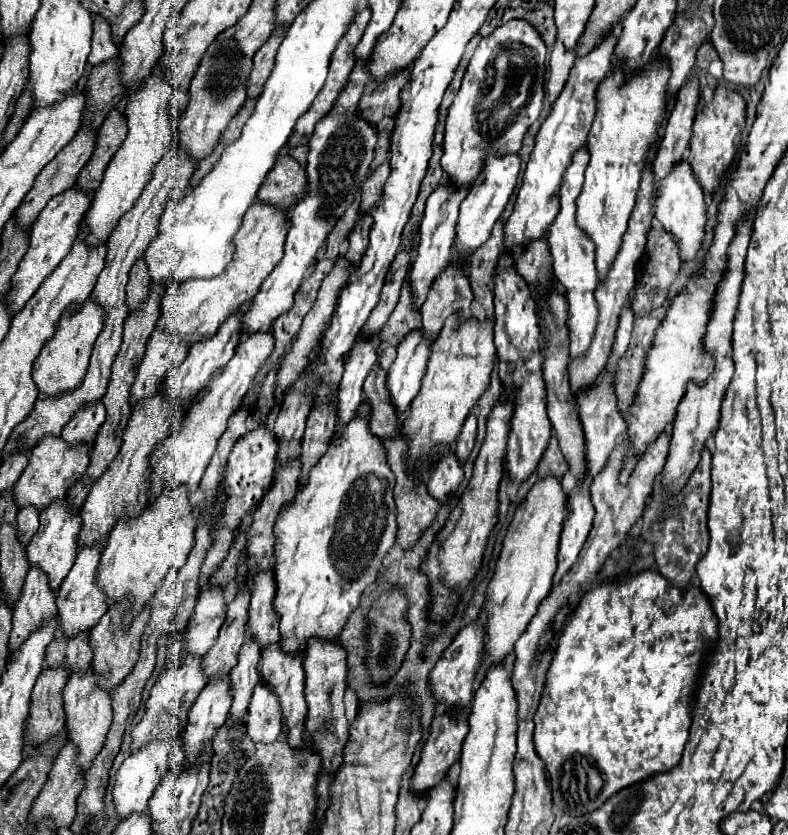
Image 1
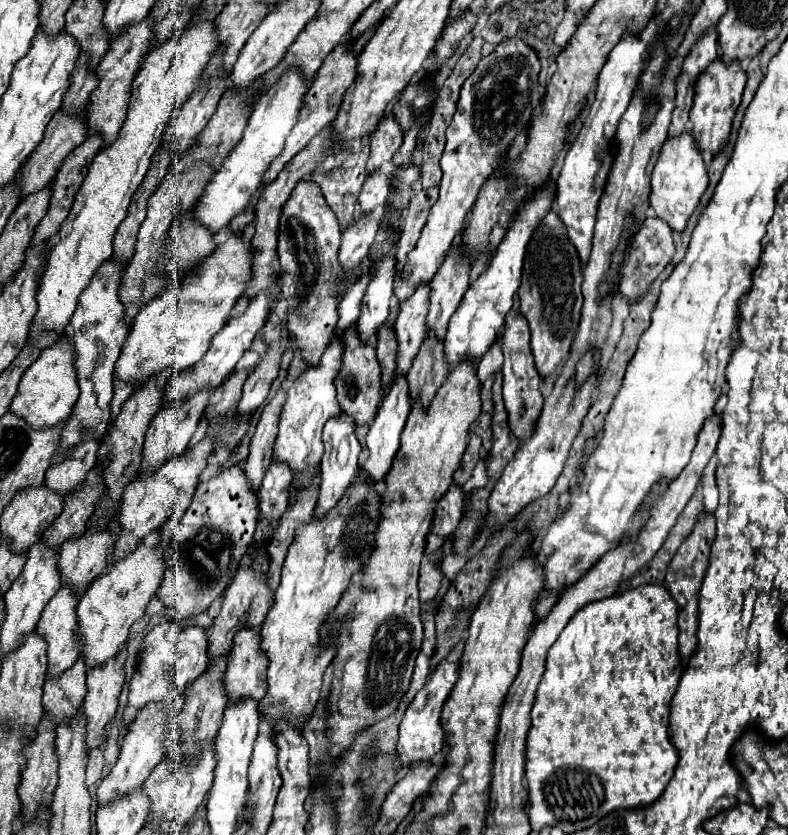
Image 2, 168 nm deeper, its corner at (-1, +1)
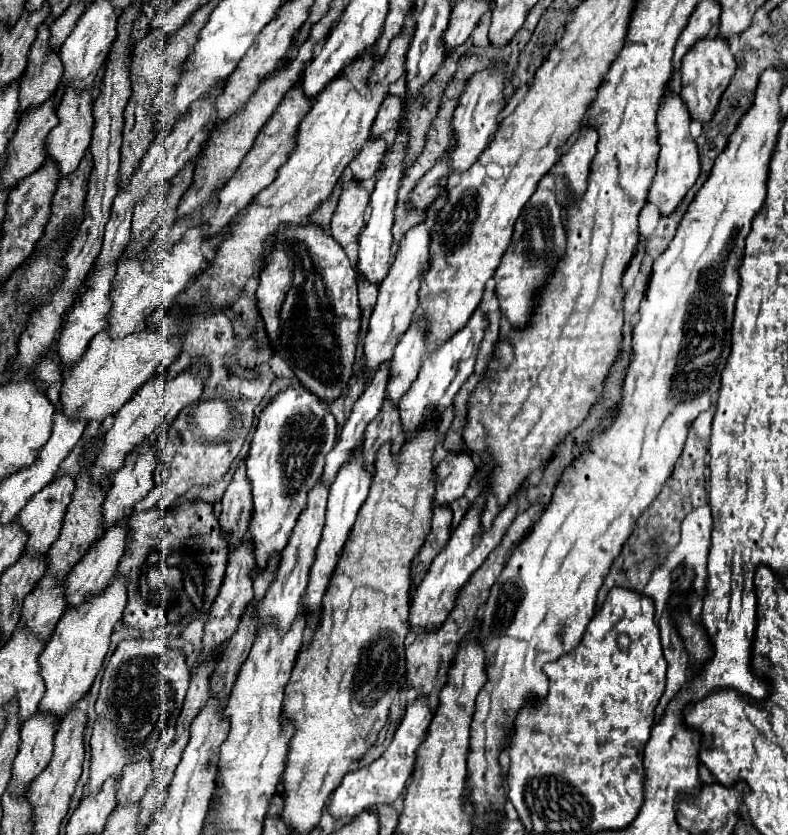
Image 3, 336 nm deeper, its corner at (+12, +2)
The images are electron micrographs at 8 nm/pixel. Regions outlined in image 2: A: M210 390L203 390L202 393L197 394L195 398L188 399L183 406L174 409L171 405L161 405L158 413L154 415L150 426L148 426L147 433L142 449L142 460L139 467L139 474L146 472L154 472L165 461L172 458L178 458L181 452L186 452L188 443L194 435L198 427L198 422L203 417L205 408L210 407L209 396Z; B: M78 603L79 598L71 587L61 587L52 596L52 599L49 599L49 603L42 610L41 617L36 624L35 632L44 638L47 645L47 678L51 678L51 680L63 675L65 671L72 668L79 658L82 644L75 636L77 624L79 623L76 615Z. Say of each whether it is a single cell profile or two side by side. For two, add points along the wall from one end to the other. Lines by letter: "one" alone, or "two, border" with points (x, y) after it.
A: one
B: one

